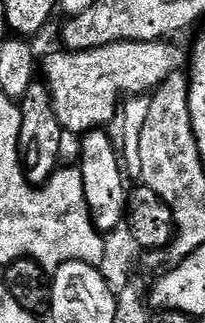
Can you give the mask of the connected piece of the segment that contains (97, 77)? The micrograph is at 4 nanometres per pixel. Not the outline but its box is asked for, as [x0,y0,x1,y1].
[40,40,188,134]

